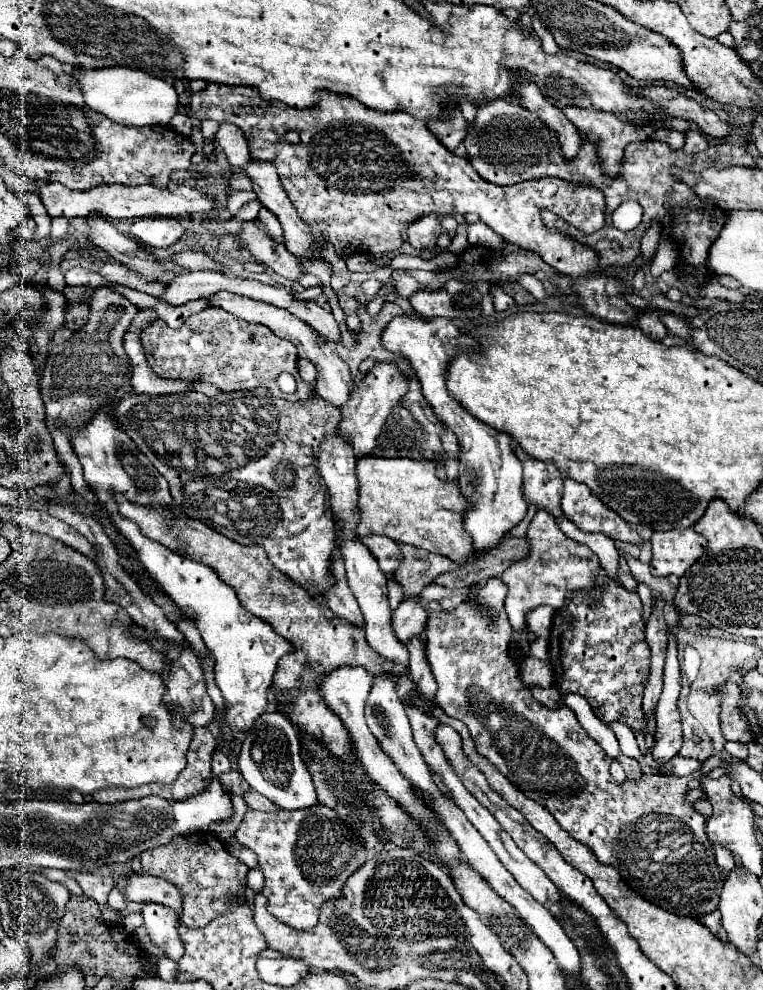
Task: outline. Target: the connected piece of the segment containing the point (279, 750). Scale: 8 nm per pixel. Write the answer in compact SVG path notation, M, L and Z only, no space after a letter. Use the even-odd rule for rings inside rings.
M278 711L260 715L248 729L238 757L238 769L252 789L262 793L284 811L306 809L318 803L312 777L300 757L300 741L292 723Z

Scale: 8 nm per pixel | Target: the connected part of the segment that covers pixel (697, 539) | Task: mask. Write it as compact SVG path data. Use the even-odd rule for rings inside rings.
M692 527L688 529L672 529L672 531L656 531L650 539L652 543L652 561L650 569L654 575L676 575L682 577L688 567L702 557L706 549L706 539L696 533Z

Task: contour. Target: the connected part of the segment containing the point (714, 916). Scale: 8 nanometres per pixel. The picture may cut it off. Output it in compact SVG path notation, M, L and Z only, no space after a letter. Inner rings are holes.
M718 909L714 911L714 913L706 913L706 915L702 915L702 917L698 917L714 935L720 935L722 937L722 933L724 933L724 929L722 929L722 919L718 917Z

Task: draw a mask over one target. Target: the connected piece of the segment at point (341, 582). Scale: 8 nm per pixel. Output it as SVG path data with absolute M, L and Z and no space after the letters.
M334 555L334 561L330 561L330 569L334 569L334 579L338 581L334 585L334 589L328 589L326 593L322 593L322 601L340 617L348 619L350 623L362 627L364 619L360 613L360 607L346 583L346 571L342 569L342 557Z

